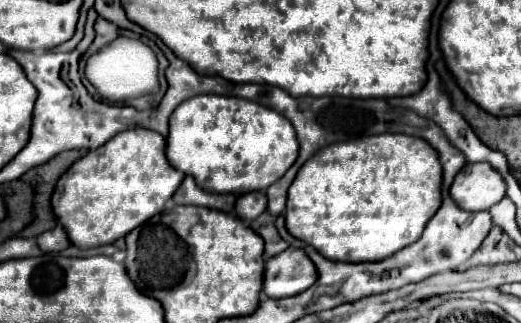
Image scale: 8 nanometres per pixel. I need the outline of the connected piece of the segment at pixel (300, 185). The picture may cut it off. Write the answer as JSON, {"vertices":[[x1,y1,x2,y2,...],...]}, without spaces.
{"vertices":[[383,133,319,149,289,187,285,227,327,259,381,261,417,241,439,205,439,155,423,139]]}

